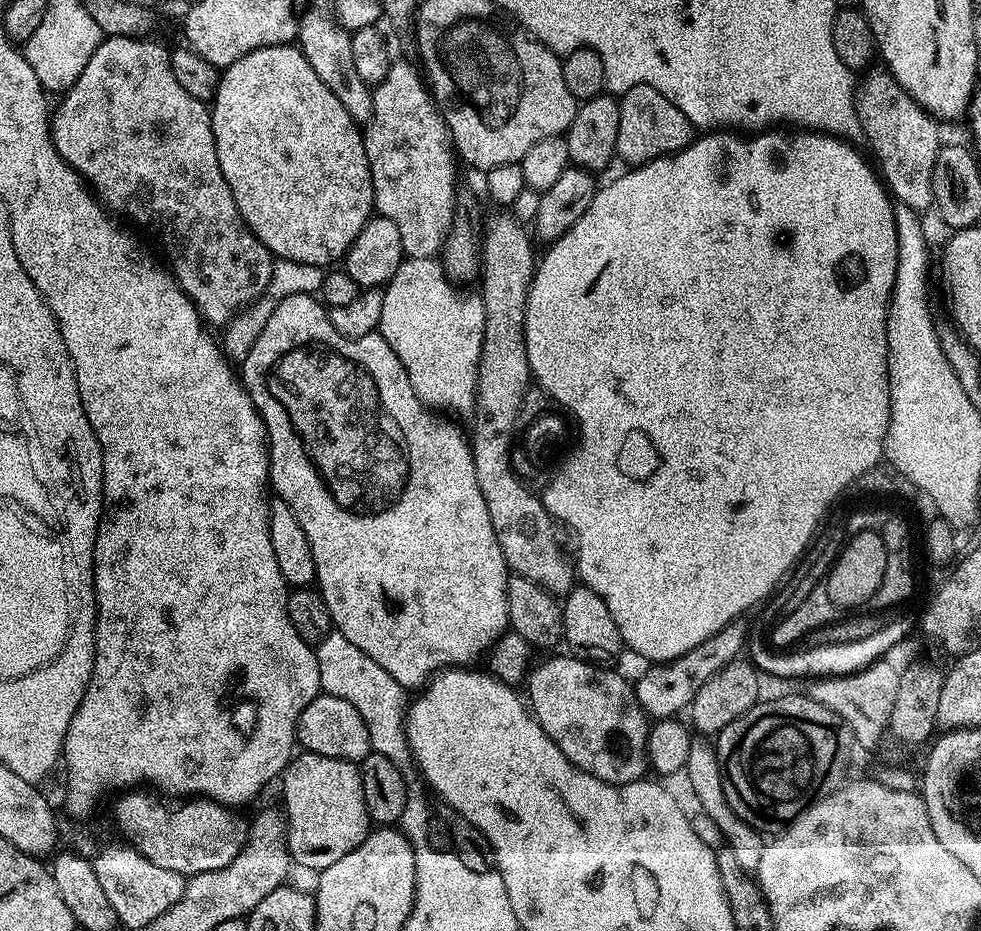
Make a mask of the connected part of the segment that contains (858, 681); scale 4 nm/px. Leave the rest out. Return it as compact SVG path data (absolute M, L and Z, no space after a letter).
M881 658L859 672L845 676L826 676L811 681L806 694L814 702L826 706L834 714L844 719L850 726L855 743L864 748L872 748L884 736L888 719L894 709L894 700L899 690L900 672L888 658Z

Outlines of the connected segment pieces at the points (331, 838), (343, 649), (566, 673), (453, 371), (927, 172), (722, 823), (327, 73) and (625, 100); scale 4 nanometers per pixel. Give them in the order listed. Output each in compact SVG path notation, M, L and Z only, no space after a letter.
M301 751L293 755L282 773L284 805L288 822L288 852L297 865L319 870L346 858L370 831L366 798L362 794L359 767L353 761L326 758Z
M335 630L322 641L315 645L316 661L318 662L318 674L320 675L320 687L325 693L334 698L346 698L358 714L362 714L362 722L366 722L366 730L370 730L370 746L374 752L390 758L394 766L398 766L398 771L402 774L402 782L406 782L406 810L402 810L398 828L403 832L412 830L408 841L412 844L412 849L418 854L428 847L428 824L433 819L434 813L428 805L428 800L424 797L426 785L421 777L420 769L416 767L412 751L408 745L408 733L406 731L406 700L404 696L406 690L374 658L362 654L350 638L346 638Z
M563 654L564 656L552 656L549 660L544 660L540 665L533 667L526 677L526 689L528 688L528 696L526 692L526 700L530 705L530 711L536 717L536 721L542 726L542 730L546 730L546 734L551 738L557 746L562 750L562 754L566 754L566 758L570 758L570 762L574 762L574 766L578 766L582 771L588 772L594 778L604 780L608 784L624 784L624 736L648 736L650 727L649 717L641 708L638 698L636 697L635 687L631 683L628 684L616 672L611 672L611 667L601 666L596 662L579 659L571 654Z
M436 258L405 259L383 289L382 318L379 333L398 354L398 362L410 378L414 394L429 409L445 408L448 412L471 413L476 406L476 384L484 342L484 298L475 291L463 292L452 284L444 265Z
M883 66L869 67L859 77L856 113L863 139L868 139L876 151L875 163L889 193L903 207L917 214L923 213L923 208L931 209L934 204L932 179L942 147L941 125L936 117L931 116Z
M693 739L690 746L690 758L686 758L683 775L688 776L688 784L692 787L697 802L700 803L699 811L709 815L714 820L714 825L726 841L726 846L734 854L734 862L738 862L738 866L743 872L754 874L758 870L758 862L762 862L762 850L766 840L756 829L750 827L746 822L742 822L742 818L738 818L738 814L734 814L734 810L726 802L720 763L716 757L715 747L703 739Z
M316 4L313 8L301 11L298 16L298 47L300 52L314 66L314 74L326 82L327 88L346 106L346 114L363 126L372 117L372 88L358 74L354 67L354 57L350 51L352 33L347 32L337 20L337 14L331 7L323 8Z
M639 84L626 90L619 97L620 117L618 118L618 142L616 156L624 159L628 166L649 164L660 156L670 156L673 152L681 152L692 143L694 129L692 123L670 102L670 98L662 98L654 86Z

